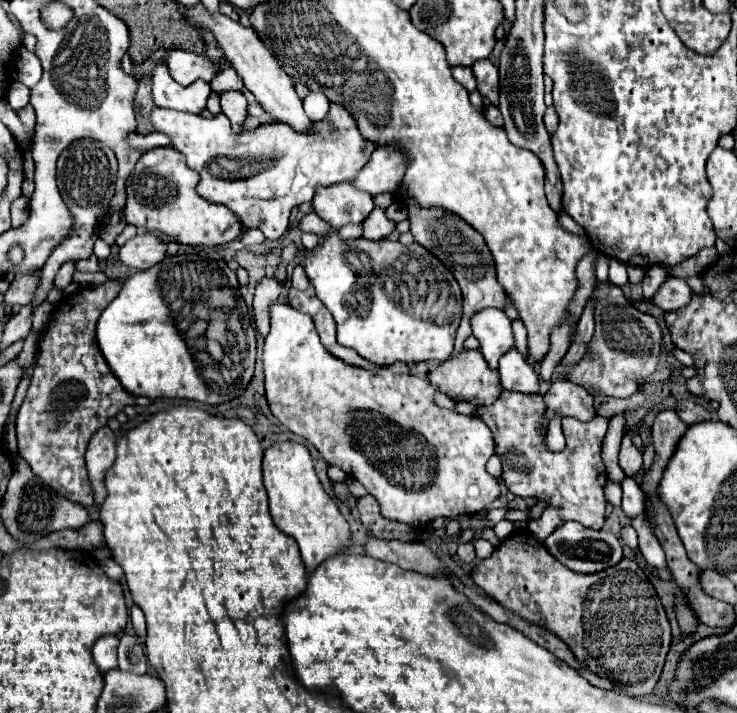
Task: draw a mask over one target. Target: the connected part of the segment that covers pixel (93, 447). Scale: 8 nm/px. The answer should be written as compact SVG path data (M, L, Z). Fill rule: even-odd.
M109 426L99 428L85 452L85 466L89 472L91 480L91 490L95 494L95 504L101 504L105 498L105 488L103 488L103 472L113 464L115 460L115 432Z

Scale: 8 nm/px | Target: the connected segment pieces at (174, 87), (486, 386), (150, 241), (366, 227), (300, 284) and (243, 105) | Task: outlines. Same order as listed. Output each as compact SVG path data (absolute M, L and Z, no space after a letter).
M161 50L153 52L151 60L153 60L153 66L151 66L151 94L153 94L155 106L199 114L205 108L205 102L211 94L209 84L203 82L203 80L197 80L189 86L179 86L171 78L171 74L167 72Z
M463 350L461 354L447 358L441 362L435 370L429 372L429 382L443 394L447 394L453 400L467 400L475 406L483 404L493 404L499 394L501 394L501 384L499 384L499 374L497 370L491 370L479 350Z
M141 232L119 250L119 260L133 270L147 270L165 258L165 242L155 234Z
M375 206L363 224L361 236L367 240L383 240L383 238L389 238L393 230L395 230L395 224L393 224L393 220L389 220L385 216L385 208Z
M297 264L297 266L295 266L295 270L293 270L293 276L291 276L291 280L293 280L293 288L305 290L305 288L309 286L309 278L305 276L305 268L303 268L301 264Z
M223 92L221 108L223 108L223 114L231 120L233 132L243 132L243 120L247 116L247 100L243 92Z

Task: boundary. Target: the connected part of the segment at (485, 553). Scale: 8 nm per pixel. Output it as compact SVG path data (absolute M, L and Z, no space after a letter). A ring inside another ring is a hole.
M477 538L477 540L473 542L473 546L475 546L475 554L477 554L477 558L479 558L479 560L489 558L489 556L493 554L493 550L495 550L495 546L493 546L491 542L481 540L481 538Z

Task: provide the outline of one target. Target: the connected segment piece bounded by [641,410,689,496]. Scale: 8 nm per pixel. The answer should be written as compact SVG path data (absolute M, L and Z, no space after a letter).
M663 410L657 414L651 434L653 434L653 448L655 448L655 462L649 472L645 472L641 488L645 490L647 496L655 494L655 488L661 480L661 474L673 456L681 436L687 432L687 424L677 416L675 410Z

